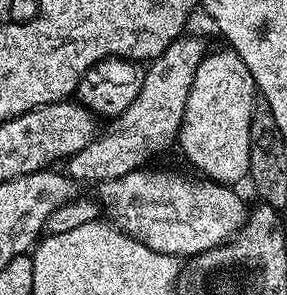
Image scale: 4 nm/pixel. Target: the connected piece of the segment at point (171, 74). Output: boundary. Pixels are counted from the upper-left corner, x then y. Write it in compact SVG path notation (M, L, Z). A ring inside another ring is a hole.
M188 34L173 42L157 60L151 61L144 73L142 90L138 90L138 98L134 98L134 102L130 102L130 106L113 123L116 125L105 136L104 133L97 135L96 139L92 140L91 143L82 146L82 150L78 150L78 154L68 157L66 161L67 175L77 185L93 184L93 186L96 186L105 180L122 178L126 174L143 169L147 165L144 163L151 156L156 156L159 152L166 151L171 144L173 147L180 135L180 127L184 121L184 107L192 89L196 71L200 63L204 61L205 55L206 47L204 48L203 42L198 37Z

